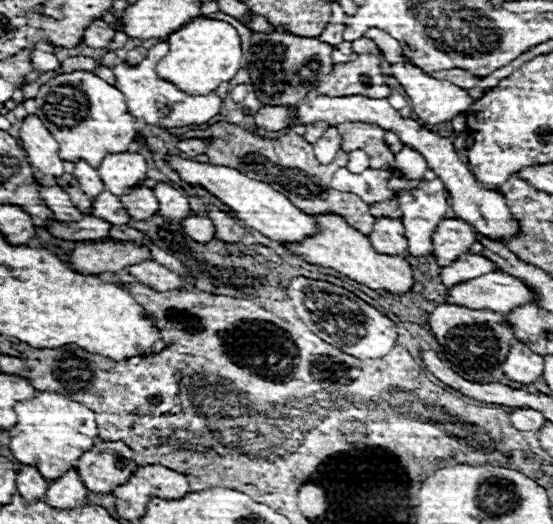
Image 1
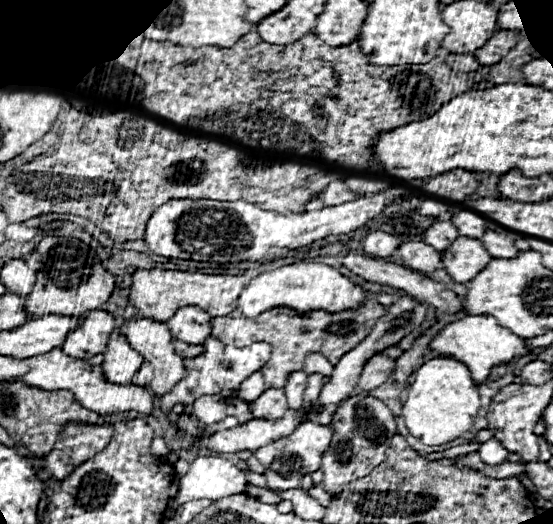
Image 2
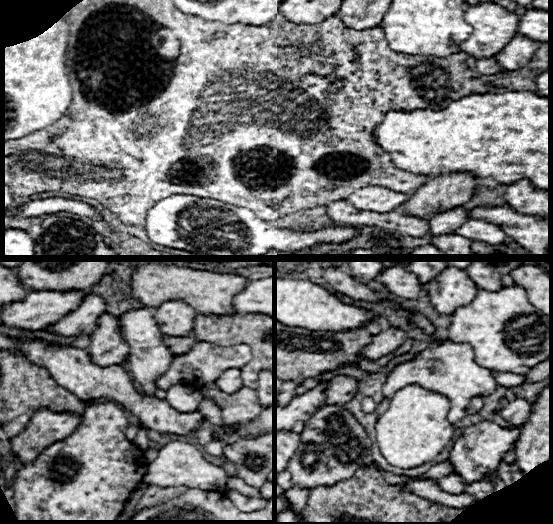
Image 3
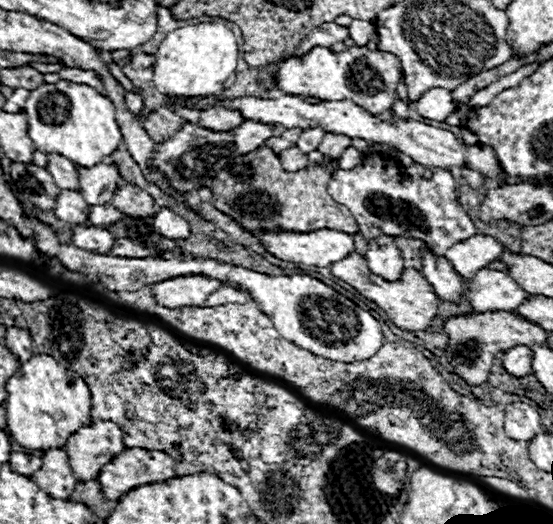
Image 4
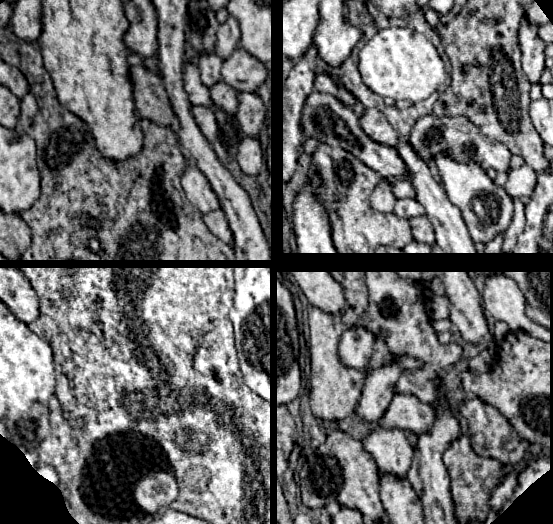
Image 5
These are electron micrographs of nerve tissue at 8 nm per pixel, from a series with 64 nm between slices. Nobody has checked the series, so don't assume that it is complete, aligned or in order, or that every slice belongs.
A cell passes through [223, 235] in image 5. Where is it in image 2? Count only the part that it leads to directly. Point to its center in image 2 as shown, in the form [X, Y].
[336, 193]

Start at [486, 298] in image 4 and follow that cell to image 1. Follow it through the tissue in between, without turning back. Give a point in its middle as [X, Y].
[469, 267]

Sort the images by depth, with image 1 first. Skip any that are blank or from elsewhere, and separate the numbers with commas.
1, 3, 2, 5, 4

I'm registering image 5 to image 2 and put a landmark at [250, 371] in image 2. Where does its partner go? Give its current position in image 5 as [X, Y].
[391, 278]

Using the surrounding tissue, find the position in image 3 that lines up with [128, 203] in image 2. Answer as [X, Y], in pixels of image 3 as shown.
[134, 194]

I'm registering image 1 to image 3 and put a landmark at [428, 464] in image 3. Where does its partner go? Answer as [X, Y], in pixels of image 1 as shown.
[201, 16]

